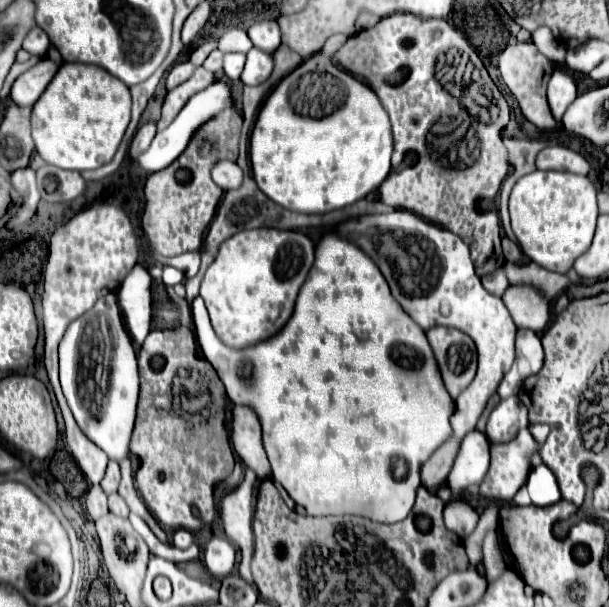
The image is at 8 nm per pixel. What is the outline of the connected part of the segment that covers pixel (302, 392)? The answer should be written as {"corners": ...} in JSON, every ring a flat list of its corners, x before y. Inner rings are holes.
{"corners":[[336,234,324,235,316,244,314,264,306,278,306,282,300,288,292,318,286,322,286,326,276,336,272,336,264,342,258,342,256,346,234,350,234,348,228,348,226,344,222,344,218,340,212,324,210,324,204,300,200,296,194,298,194,302,192,302,192,318,194,318,194,330,196,330,196,336,198,336,200,348,202,348,204,356,210,356,210,360,214,360,212,366,218,372,220,380,224,382,228,398,234,404,252,408,256,412,260,424,262,424,262,442,264,442,264,450,266,450,270,466,272,466,274,484,284,488,286,494,298,506,302,506,310,516,356,514,356,516,364,516,364,518,370,518,374,522,384,522,384,524,400,522,408,516,408,512,412,510,416,488,420,486,420,466,422,466,422,462,426,462,432,456,432,452,442,442,446,442,452,434,448,418,454,412,454,400,450,398,450,394,446,392,446,386,442,384,442,376,436,370,436,360,434,360,432,348,426,340,424,330,392,298,382,272,378,272,378,266,370,260,370,256,366,256,356,244,350,244,348,240,344,240],[394,458,402,458,408,466,408,472,400,480,396,480,394,472,392,472]]}

